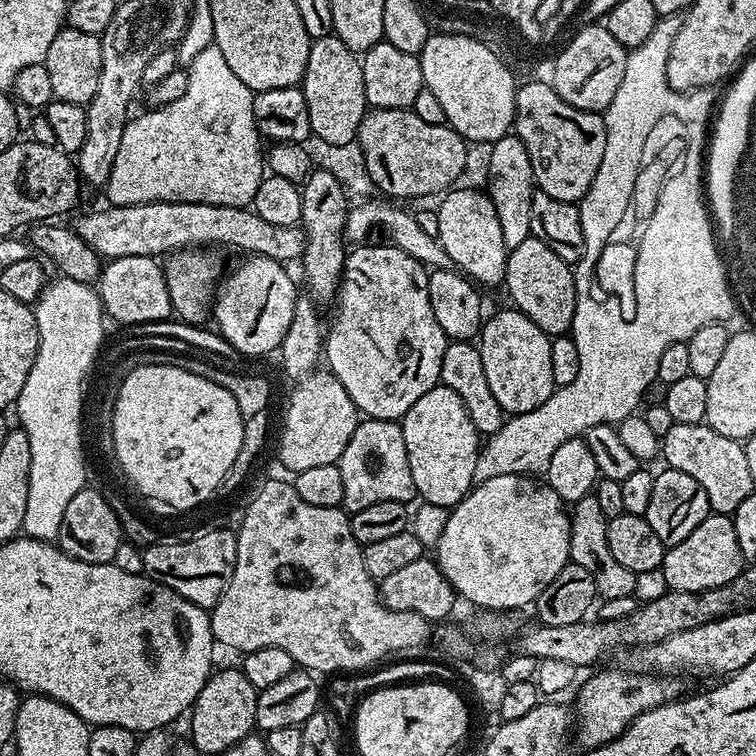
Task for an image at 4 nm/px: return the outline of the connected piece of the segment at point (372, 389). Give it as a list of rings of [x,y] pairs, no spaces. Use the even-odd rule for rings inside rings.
[[[365,242],[359,246],[353,247],[351,251],[347,253],[344,263],[344,275],[340,278],[338,303],[335,305],[335,307],[337,306],[336,321],[333,322],[332,328],[330,324],[330,327],[327,329],[323,355],[326,357],[326,364],[328,360],[329,365],[327,364],[327,367],[330,369],[332,375],[338,378],[338,382],[342,382],[342,386],[346,386],[346,394],[350,394],[350,398],[354,402],[357,413],[374,420],[395,420],[400,422],[403,421],[404,416],[410,410],[410,406],[414,406],[414,402],[418,402],[418,398],[422,398],[422,394],[426,394],[432,388],[440,384],[442,354],[450,341],[448,337],[444,335],[442,326],[438,326],[438,318],[434,318],[434,310],[430,310],[430,294],[428,293],[429,269],[425,267],[425,265],[419,264],[414,258],[410,258],[410,254],[393,248],[391,243],[372,243],[376,242]]]

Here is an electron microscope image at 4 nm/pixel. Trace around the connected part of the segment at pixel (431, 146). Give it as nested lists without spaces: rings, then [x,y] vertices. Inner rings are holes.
[[[373,108],[365,112],[358,141],[375,187],[384,191],[381,193],[385,197],[400,202],[449,191],[468,164],[469,141],[449,128],[447,123],[422,122],[416,112],[407,108]]]

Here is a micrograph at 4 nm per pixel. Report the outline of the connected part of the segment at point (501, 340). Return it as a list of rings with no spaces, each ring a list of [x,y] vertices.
[[[508,306],[505,312],[496,312],[485,319],[478,337],[478,347],[482,354],[482,367],[486,370],[486,382],[490,382],[490,391],[493,392],[494,398],[498,398],[498,406],[504,408],[505,413],[515,414],[518,412],[532,412],[550,394],[556,391],[554,382],[554,370],[550,363],[550,346],[552,340],[526,314],[516,311],[515,307]]]

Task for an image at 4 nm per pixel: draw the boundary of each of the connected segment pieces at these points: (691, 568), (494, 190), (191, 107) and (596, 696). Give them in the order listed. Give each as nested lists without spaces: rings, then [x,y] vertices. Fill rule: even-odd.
[[[710,514],[682,542],[665,551],[662,571],[669,589],[674,592],[701,592],[726,586],[738,578],[746,567],[742,550],[738,546],[736,521],[728,514]]]
[[[509,134],[493,142],[487,152],[488,185],[486,185],[486,191],[488,197],[494,202],[494,210],[498,210],[498,222],[502,225],[502,236],[506,238],[506,246],[512,249],[514,246],[519,246],[521,242],[526,242],[526,238],[532,235],[530,230],[530,202],[536,188],[536,179],[534,178],[534,170],[530,166],[528,145],[520,141],[515,134]]]
[[[214,42],[209,48],[202,50],[202,54],[198,54],[198,58],[194,58],[192,64],[187,65],[186,71],[188,85],[186,86],[186,94],[183,94],[182,98],[165,104],[164,107],[153,107],[150,110],[152,112],[144,112],[137,120],[136,117],[129,119],[128,123],[124,125],[120,152],[114,158],[114,166],[110,170],[110,178],[106,185],[106,193],[108,192],[107,203],[109,205],[130,206],[131,204],[145,204],[155,200],[166,200],[186,204],[217,204],[218,206],[246,208],[251,205],[252,199],[258,194],[258,186],[264,181],[266,175],[266,156],[262,148],[260,152],[262,137],[254,122],[253,92],[248,89],[246,82],[242,82],[242,78],[238,78],[238,74],[234,74],[234,70],[230,70],[225,56],[222,55],[222,50],[218,50],[218,46]]]
[[[604,668],[581,686],[576,696],[576,708],[574,706],[574,740],[581,744],[581,749],[600,748],[611,740],[617,740],[638,714],[681,699],[680,684],[668,677],[671,675],[653,674],[648,670],[635,671]]]

